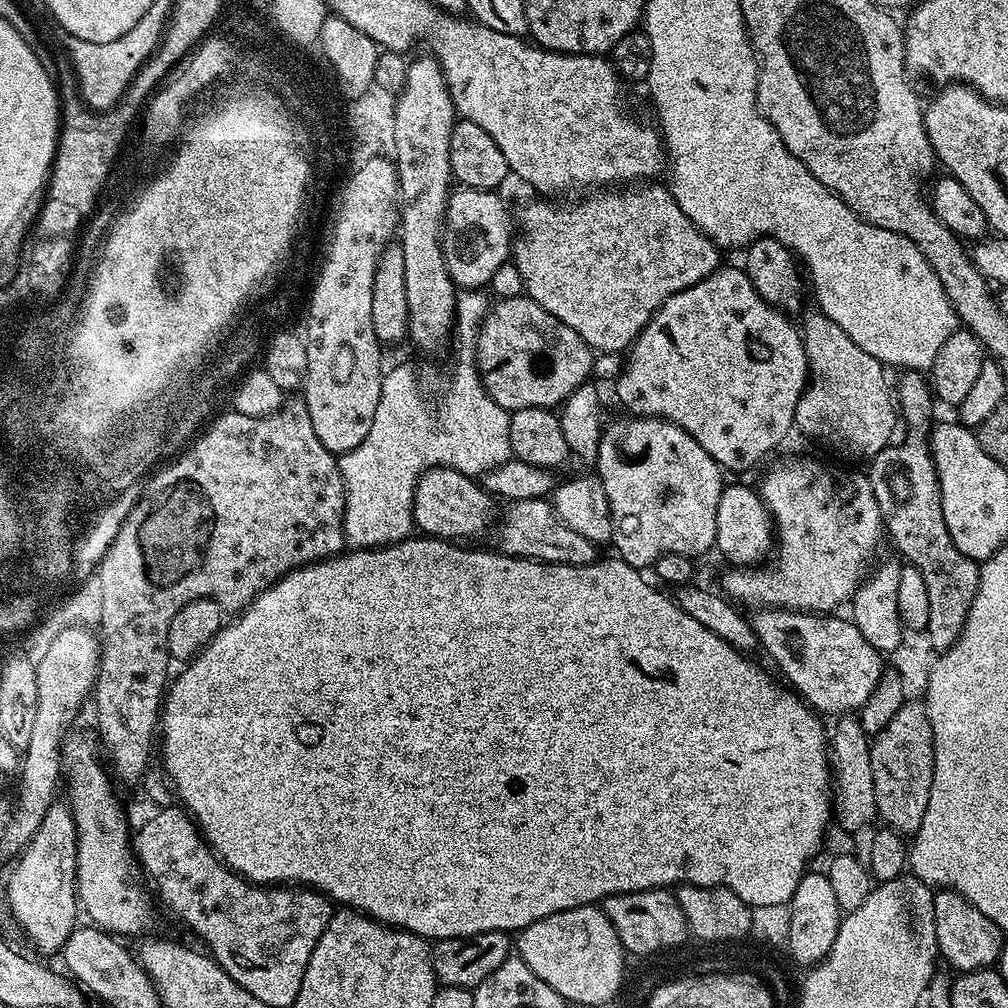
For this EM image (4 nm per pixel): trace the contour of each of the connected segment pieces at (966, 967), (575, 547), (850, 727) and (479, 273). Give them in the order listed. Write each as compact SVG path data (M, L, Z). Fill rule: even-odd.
M947 890L937 891L932 901L936 950L943 963L945 960L950 967L956 968L957 973L962 973L991 968L999 961L1000 952L1006 947L1005 933L994 922L990 922L982 910L975 908L966 897Z
M547 499L513 500L507 505L508 513L495 525L495 547L507 556L520 556L523 560L540 560L543 564L565 564L566 566L586 566L598 559L598 546L587 538L582 538L575 530L570 530L560 520L553 505Z
M845 714L835 721L836 729L830 732L830 768L834 781L834 820L848 832L856 832L877 819L874 802L874 770L870 770L870 732L856 721L857 717Z
M460 186L448 197L442 247L452 282L461 289L480 290L491 285L494 270L509 263L514 243L514 216L508 213L508 204L500 194L496 190Z

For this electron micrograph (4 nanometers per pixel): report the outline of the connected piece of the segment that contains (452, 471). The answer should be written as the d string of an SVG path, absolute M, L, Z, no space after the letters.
M431 468L420 476L416 487L416 501L412 507L415 527L425 536L449 542L463 541L463 536L476 536L493 523L494 496L485 492L473 477L458 468Z

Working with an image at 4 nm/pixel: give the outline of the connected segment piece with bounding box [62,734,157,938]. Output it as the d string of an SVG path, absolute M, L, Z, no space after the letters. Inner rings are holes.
M72 734L65 739L62 745L62 764L66 769L66 782L68 778L66 800L72 809L72 820L76 823L74 879L79 907L83 915L85 912L92 919L89 921L95 927L102 928L117 938L143 937L148 934L143 932L150 931L156 924L157 905L153 893L142 879L141 869L137 867L130 828L128 832L128 820L112 789L113 777L107 767L104 769L96 761L96 748L84 736Z

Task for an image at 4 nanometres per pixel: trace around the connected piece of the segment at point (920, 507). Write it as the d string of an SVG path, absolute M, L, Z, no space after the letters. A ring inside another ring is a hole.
M908 370L903 373L900 385L895 385L894 396L898 401L898 412L908 423L909 432L905 434L901 444L889 443L877 456L872 457L866 468L866 475L870 482L870 490L874 490L874 498L878 502L878 510L884 519L884 530L887 539L892 539L892 544L905 556L907 563L918 574L922 574L926 581L926 594L930 597L930 618L927 631L930 641L936 650L943 650L954 646L956 639L962 634L962 626L970 614L970 606L974 602L974 594L978 590L978 578L980 577L980 564L977 561L966 558L958 546L950 538L950 530L946 530L946 518L942 518L942 498L940 497L940 483L936 473L936 463L932 461L930 447L930 425L932 420L932 404L934 405L934 393L929 381L924 380L919 371Z

